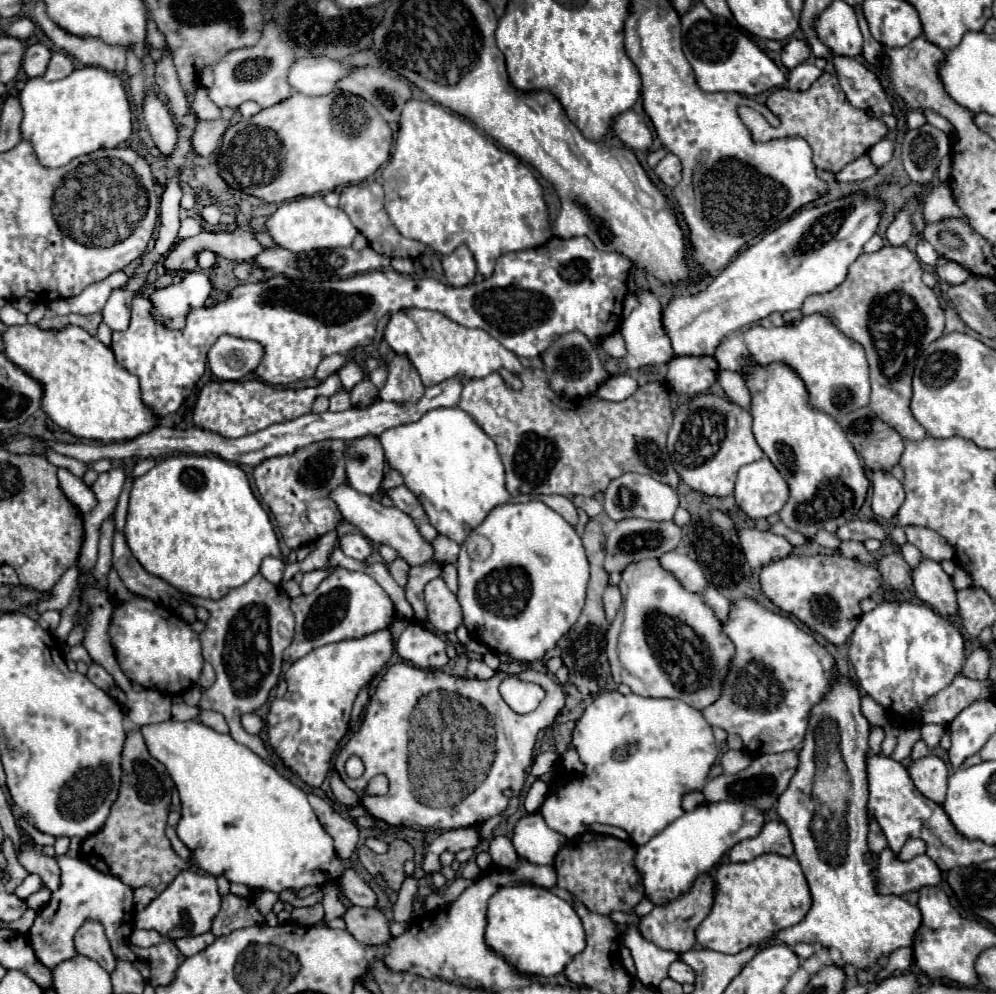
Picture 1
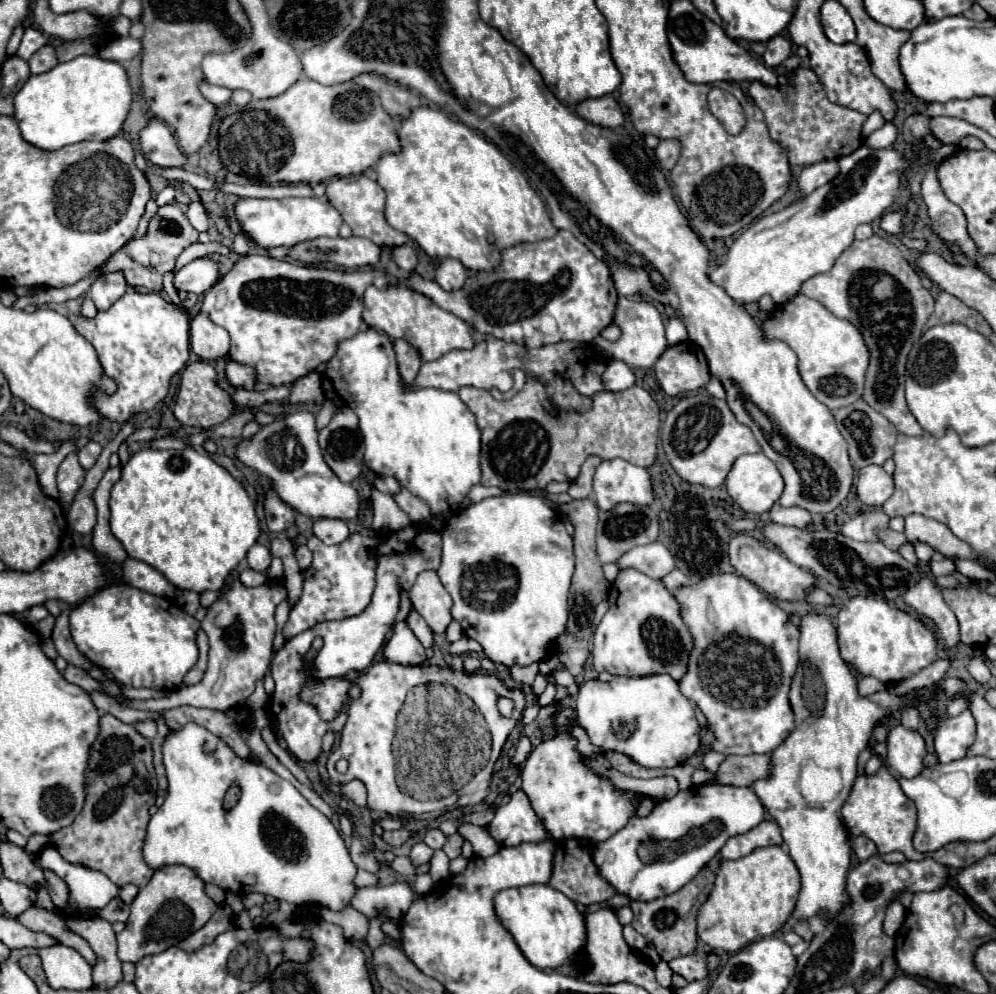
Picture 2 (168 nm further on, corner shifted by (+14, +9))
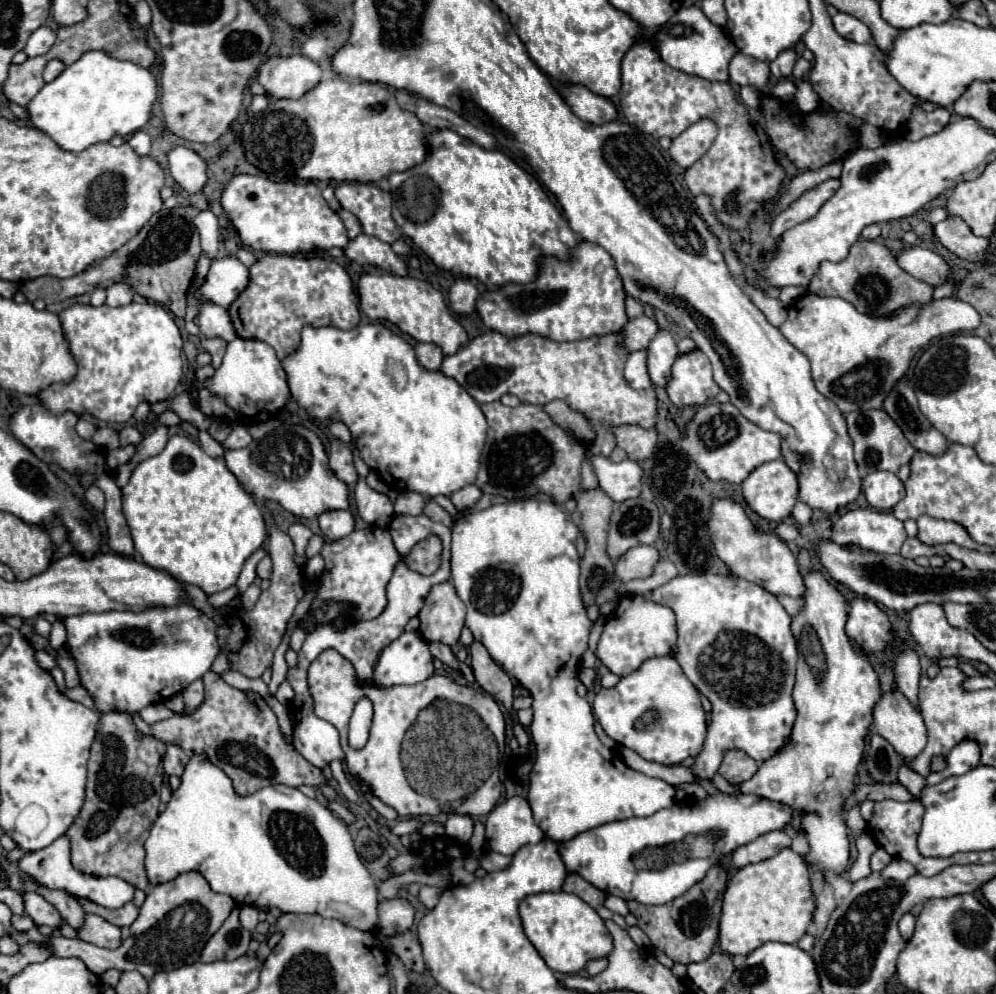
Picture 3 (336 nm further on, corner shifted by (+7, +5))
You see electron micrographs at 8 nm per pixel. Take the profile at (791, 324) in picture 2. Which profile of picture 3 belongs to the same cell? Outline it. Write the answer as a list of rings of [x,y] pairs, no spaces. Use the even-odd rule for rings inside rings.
[[[805,294],[789,308],[789,316],[779,330],[809,358],[815,388],[847,414],[853,410],[881,408],[885,392],[903,378],[913,354],[921,346],[941,334],[969,332],[977,328],[979,322],[977,310],[957,298],[933,300],[927,306],[909,306],[891,318],[877,320],[859,314],[847,300]]]

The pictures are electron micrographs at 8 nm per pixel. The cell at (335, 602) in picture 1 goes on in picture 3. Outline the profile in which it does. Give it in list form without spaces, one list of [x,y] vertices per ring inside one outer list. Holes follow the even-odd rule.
[[[387,528],[355,530],[341,540],[325,542],[321,548],[321,556],[325,560],[325,570],[319,576],[319,586],[307,616],[313,616],[325,602],[335,602],[349,606],[351,620],[377,618],[387,604],[385,586],[393,574],[393,566],[399,560],[389,530]]]

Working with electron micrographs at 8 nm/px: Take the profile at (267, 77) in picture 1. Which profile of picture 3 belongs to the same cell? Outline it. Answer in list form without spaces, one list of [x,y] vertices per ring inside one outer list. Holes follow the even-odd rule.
[[[269,56],[261,66],[259,66],[259,76],[253,76],[259,80],[259,84],[265,88],[267,96],[271,98],[301,98],[305,92],[309,92],[313,86],[319,84],[323,72],[319,64],[305,56]]]

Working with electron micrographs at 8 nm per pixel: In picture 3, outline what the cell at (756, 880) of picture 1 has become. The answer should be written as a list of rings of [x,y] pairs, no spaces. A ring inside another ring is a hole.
[[[783,848],[773,858],[767,858],[757,864],[747,864],[731,876],[727,890],[723,894],[723,910],[721,910],[721,920],[719,920],[719,946],[723,952],[731,956],[735,954],[747,956],[771,940],[795,944],[805,934],[811,922],[813,908],[815,908],[815,894],[811,890],[809,868],[799,854],[795,854],[791,848]]]

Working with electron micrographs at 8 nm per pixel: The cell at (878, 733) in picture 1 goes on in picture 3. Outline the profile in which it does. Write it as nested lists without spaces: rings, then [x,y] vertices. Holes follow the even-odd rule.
[[[853,806],[853,808],[849,808],[847,812],[845,812],[845,822],[847,822],[847,826],[853,830],[853,834],[855,836],[859,836],[859,834],[863,834],[867,828],[865,828],[865,820],[863,820],[863,816],[861,816],[861,812],[859,812],[859,806]]]

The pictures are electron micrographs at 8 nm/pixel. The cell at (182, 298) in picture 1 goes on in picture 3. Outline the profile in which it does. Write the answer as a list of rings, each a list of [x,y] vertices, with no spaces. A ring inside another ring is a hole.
[[[233,256],[215,258],[199,292],[205,300],[229,308],[229,304],[245,290],[245,284],[249,284],[249,268],[245,264]]]

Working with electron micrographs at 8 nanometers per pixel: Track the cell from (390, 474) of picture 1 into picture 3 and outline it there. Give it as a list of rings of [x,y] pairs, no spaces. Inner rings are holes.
[[[399,492],[397,500],[393,502],[395,514],[421,514],[425,498],[417,492]]]

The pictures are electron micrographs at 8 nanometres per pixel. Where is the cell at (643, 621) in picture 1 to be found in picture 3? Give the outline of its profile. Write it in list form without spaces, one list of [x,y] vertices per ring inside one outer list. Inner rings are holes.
[[[647,594],[623,596],[607,618],[605,630],[597,646],[597,658],[617,676],[627,676],[635,672],[645,660],[659,656],[673,656],[677,648],[677,626],[675,616],[669,606],[653,602]]]

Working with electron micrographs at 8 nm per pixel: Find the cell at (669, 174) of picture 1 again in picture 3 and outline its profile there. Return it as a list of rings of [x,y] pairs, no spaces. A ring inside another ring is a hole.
[[[701,118],[673,140],[669,154],[681,168],[689,168],[709,150],[715,136],[717,136],[715,122],[709,118]]]

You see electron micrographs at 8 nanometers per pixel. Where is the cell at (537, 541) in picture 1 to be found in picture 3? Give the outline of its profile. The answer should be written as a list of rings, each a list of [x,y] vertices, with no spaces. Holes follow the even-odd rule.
[[[521,500],[461,514],[455,520],[451,542],[451,582],[467,606],[465,626],[487,648],[491,658],[533,696],[531,738],[537,754],[529,774],[531,788],[527,800],[537,826],[555,842],[567,842],[581,832],[617,820],[651,816],[657,810],[671,808],[677,794],[671,784],[631,770],[613,750],[605,748],[593,730],[595,720],[589,702],[575,692],[581,654],[591,632],[579,592],[577,534],[579,528],[557,504]]]

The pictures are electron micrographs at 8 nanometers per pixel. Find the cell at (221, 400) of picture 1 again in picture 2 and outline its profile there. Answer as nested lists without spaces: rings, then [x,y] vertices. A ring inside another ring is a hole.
[[[204,360],[188,364],[184,368],[184,372],[182,372],[180,390],[178,390],[178,398],[176,398],[176,404],[174,404],[174,418],[180,424],[184,424],[184,426],[208,430],[208,428],[212,428],[216,424],[222,424],[232,414],[234,414],[232,398],[230,398],[228,392],[224,392],[222,388],[218,388],[214,368],[208,362],[204,362]]]

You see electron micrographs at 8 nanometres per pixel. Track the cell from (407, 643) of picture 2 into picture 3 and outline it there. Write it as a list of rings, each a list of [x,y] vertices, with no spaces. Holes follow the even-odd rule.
[[[403,632],[379,656],[373,682],[379,686],[417,684],[433,674],[433,656],[419,632]]]

